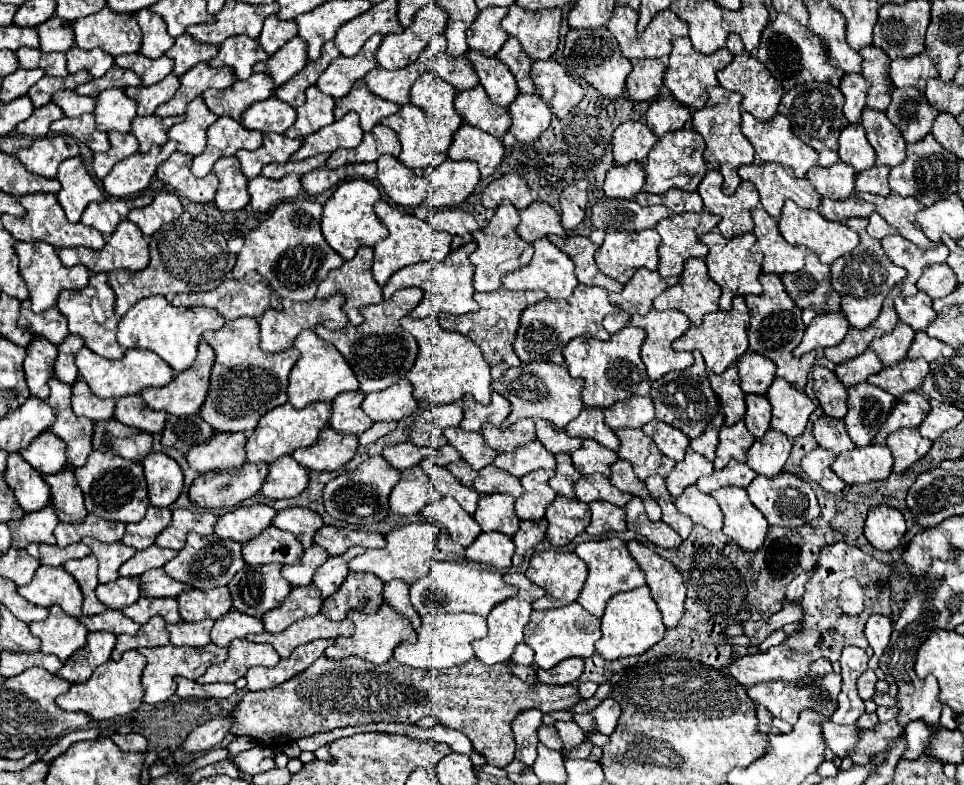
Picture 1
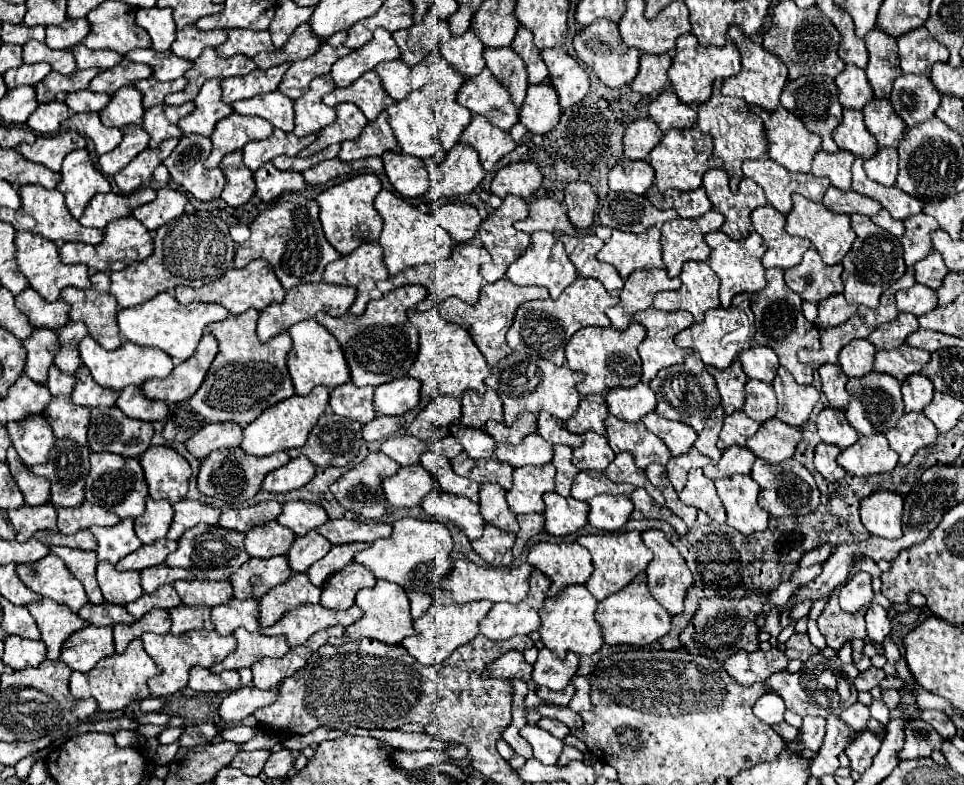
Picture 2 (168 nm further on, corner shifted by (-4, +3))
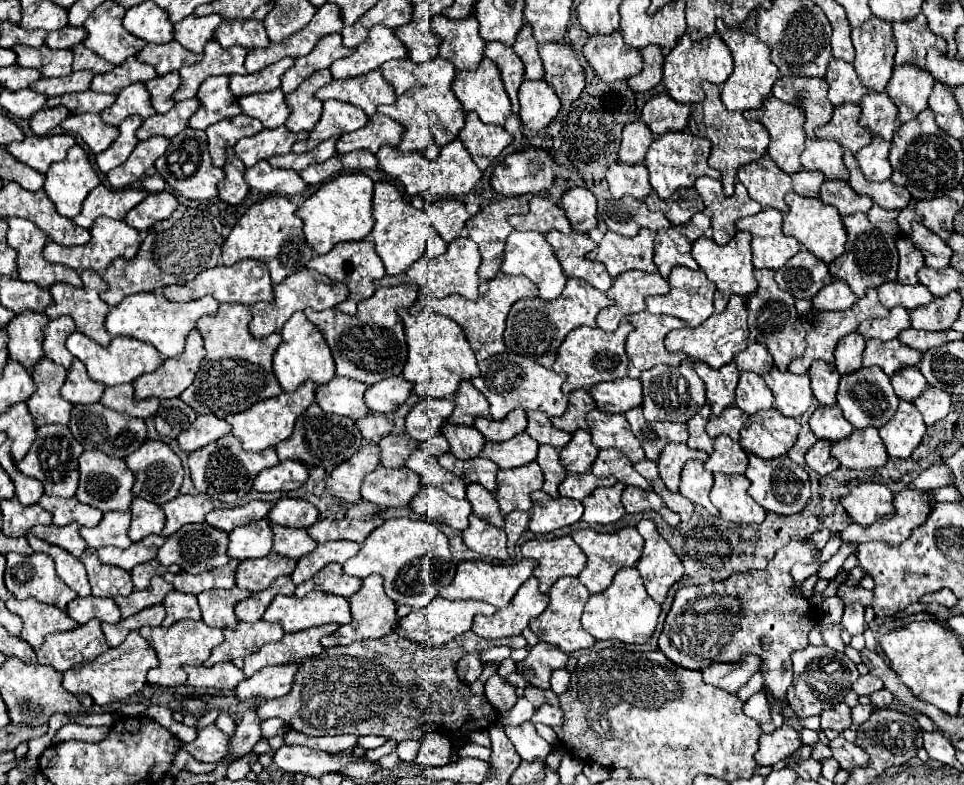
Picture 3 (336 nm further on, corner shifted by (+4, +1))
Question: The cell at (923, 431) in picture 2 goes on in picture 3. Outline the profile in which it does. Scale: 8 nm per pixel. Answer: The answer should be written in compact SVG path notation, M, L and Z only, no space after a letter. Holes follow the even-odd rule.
M899 401L895 417L879 429L879 437L891 459L909 459L913 449L921 443L927 425L913 403Z

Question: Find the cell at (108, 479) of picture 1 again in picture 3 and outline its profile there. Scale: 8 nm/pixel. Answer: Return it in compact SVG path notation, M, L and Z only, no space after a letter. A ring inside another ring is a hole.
M85 451L79 457L79 489L77 489L77 499L81 503L87 503L95 509L101 509L103 513L107 511L127 511L131 507L133 495L131 495L131 487L135 483L133 471L127 467L127 463L123 459L115 459L115 457L107 457L99 451Z

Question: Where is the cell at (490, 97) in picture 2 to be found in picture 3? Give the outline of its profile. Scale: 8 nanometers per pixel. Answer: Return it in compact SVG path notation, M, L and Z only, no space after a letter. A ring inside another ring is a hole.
M483 59L475 71L457 73L453 93L463 109L477 113L483 123L503 125L513 113L499 69L489 59Z

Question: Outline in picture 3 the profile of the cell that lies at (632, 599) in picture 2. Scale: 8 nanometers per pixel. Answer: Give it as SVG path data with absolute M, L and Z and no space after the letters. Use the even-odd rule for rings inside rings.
M627 567L615 575L613 583L605 591L589 597L583 617L581 617L581 623L583 623L583 629L599 641L601 639L617 639L623 643L643 645L653 635L659 613L661 613L661 605L655 603L647 595L637 567Z

